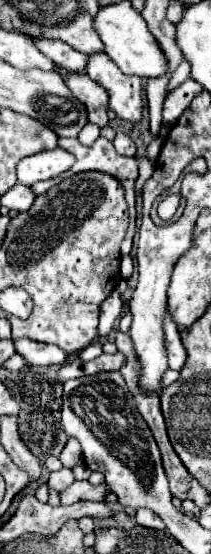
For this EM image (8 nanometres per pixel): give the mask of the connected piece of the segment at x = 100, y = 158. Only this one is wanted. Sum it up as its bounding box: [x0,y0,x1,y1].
[31,136,137,212]

